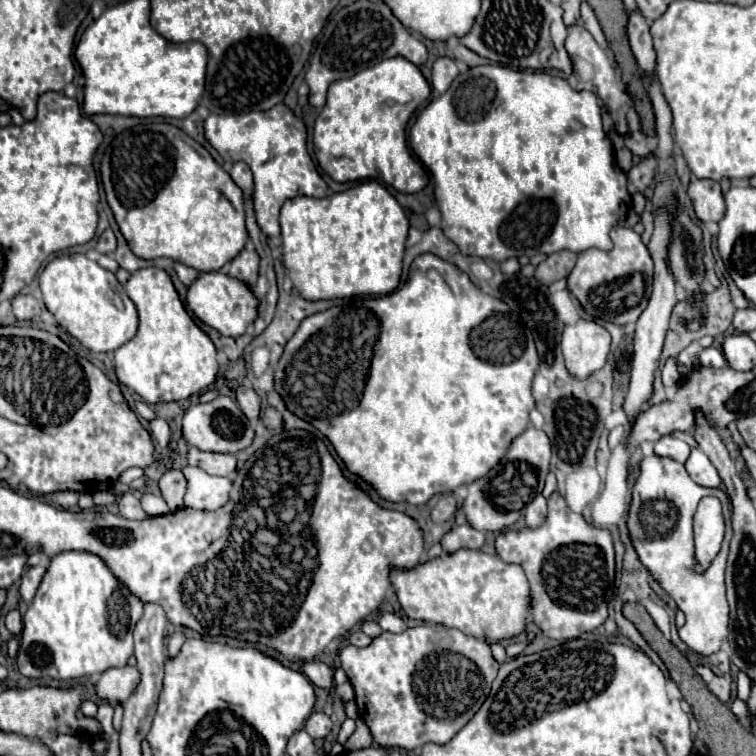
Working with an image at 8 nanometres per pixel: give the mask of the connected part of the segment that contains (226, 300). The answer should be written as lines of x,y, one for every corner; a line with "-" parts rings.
202,272
200,278
188,288
186,302
204,324
220,330
220,334
228,334
234,338
242,336
246,328
256,320
260,304
248,282
232,278
224,272

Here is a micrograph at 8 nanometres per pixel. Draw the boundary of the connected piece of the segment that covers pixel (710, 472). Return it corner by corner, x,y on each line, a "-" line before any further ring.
692,448
692,454
690,458
686,460
686,470
688,474
692,476
692,480
700,486
706,486
706,488
716,488
722,484
720,476
718,476
718,470
714,468
714,464
708,460
708,456
698,450
698,448

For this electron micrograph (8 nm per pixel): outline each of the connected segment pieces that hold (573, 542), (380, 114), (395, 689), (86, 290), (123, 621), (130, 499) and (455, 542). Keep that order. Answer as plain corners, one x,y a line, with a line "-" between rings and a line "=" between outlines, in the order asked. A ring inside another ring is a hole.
558,490
548,498
548,516
540,528
506,530
496,538
496,550
504,562
522,566
530,582
528,614
544,636
566,642
606,622
608,604
616,594
612,534
606,528
588,524
582,514
572,512
=
402,56
386,58
352,78
332,82
312,138
322,170
336,182
378,178
400,192
422,190
428,184
428,172
406,148
406,122
430,98
430,92
420,68
=
422,624
400,634
382,632
366,648
344,646
340,650
340,662
356,692
358,714
370,728
372,738
380,746
404,750
414,750
426,742
446,744
480,710
498,674
498,662
484,638
466,636
442,624
=
66,254
58,256
58,260
50,260
40,274
40,290
44,304
54,314
56,322
72,334
70,337
80,340
82,349
78,355
97,367
101,352
101,363
114,363
112,350
128,342
138,330
138,310
114,272
98,266
98,262
82,254
=
60,552
56,554
52,560
50,560
50,566
38,586
38,592
32,600
32,606
28,606
26,614
24,614
24,630
22,630
22,646
18,650
18,668
24,676
28,678
46,678
46,676
52,676
56,680
68,680
68,678
82,678
82,676
88,676
88,674
100,674
108,668
114,668
114,666
124,666
126,660
132,656
132,630
138,622
138,618
142,616
142,602
138,596
134,596
116,576
114,572
106,566
106,562
96,556
96,554
90,554
90,552
=
126,492
120,502
118,502
118,510
120,510
120,516
124,518
134,518
134,520
146,520
148,516
144,514
144,510
140,508
140,500
136,494
130,494
=
470,524
454,526
444,538
442,538
442,548
444,552
456,552
460,548
472,548
478,550
484,544
484,534
480,530
474,530

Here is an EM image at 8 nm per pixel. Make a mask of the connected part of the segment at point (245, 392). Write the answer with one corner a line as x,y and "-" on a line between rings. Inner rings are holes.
240,386
236,390
236,400
238,400
240,410
244,410
248,420
260,418
260,396
250,386

